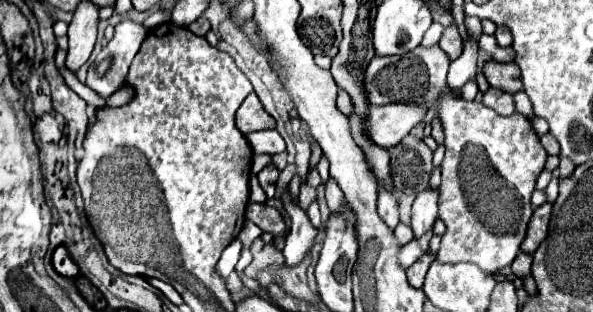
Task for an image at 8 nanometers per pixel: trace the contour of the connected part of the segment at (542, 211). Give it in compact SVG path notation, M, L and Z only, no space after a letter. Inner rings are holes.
M544 203L544 205L540 205L540 207L534 209L532 221L528 225L528 233L524 237L524 245L520 245L524 253L534 253L538 249L538 245L546 239L550 211L552 211L552 203Z

